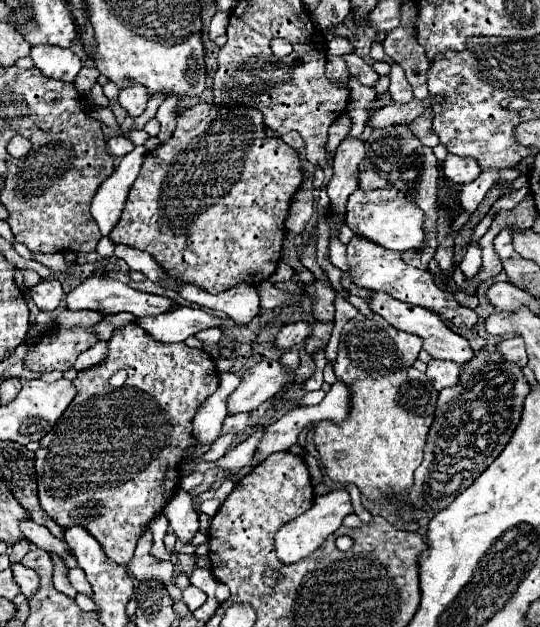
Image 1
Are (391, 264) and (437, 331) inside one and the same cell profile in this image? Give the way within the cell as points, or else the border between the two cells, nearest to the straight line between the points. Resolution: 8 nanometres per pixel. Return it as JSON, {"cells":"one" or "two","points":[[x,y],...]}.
{"cells":"two","points":[[374,293],[384,292],[395,298],[395,300],[426,308],[438,314],[442,321],[444,321]]}

